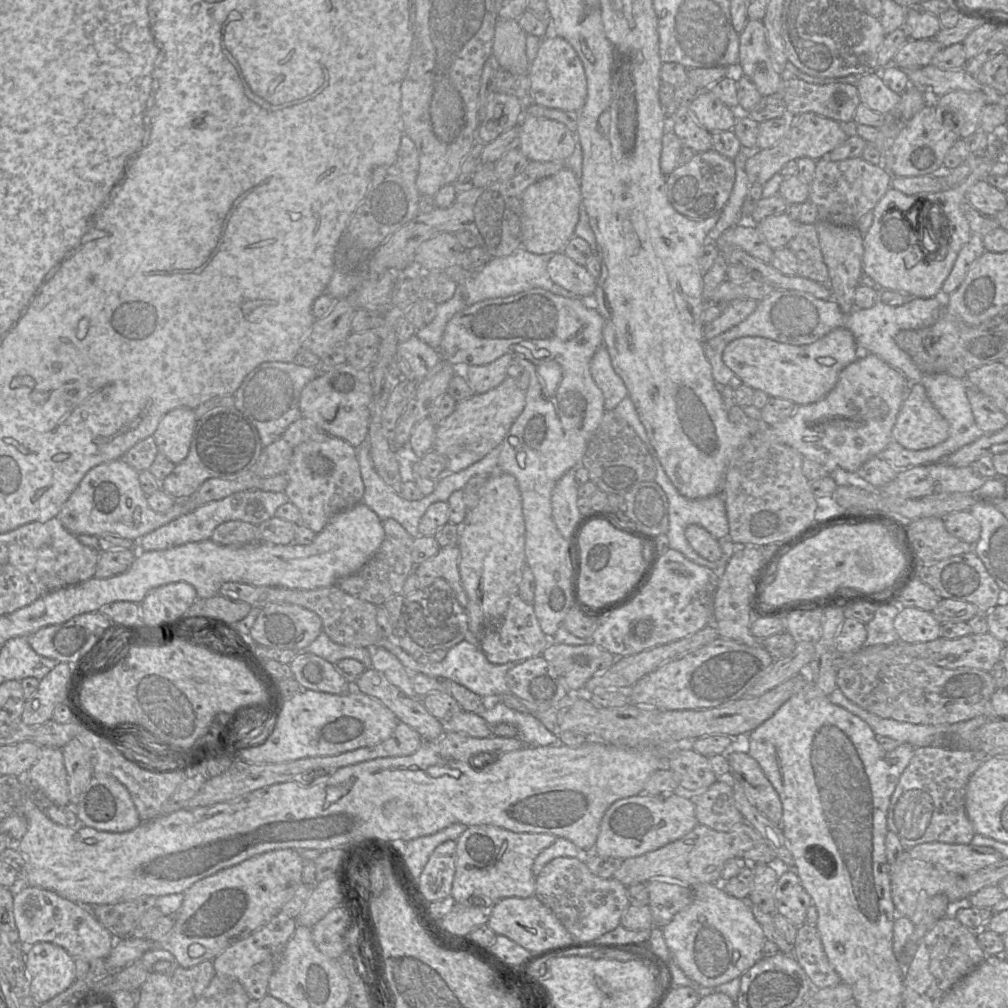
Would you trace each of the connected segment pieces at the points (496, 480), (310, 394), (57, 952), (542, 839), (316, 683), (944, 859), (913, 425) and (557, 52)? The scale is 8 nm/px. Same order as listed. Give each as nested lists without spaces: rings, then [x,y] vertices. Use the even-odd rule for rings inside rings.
[[[497,468],[482,488],[478,504],[467,511],[457,544],[460,549],[461,583],[468,598],[465,609],[470,637],[465,640],[479,645],[482,631],[501,620],[510,599],[518,594],[526,565],[525,539],[522,498],[517,480]]]
[[[344,363],[332,368],[322,368],[322,373],[303,388],[299,409],[302,417],[312,420],[328,435],[348,442],[357,448],[368,434],[372,400],[370,371],[357,370]]]
[[[51,942],[21,944],[26,958],[31,996],[36,1004],[43,1004],[65,991],[76,980],[75,959],[64,948]]]
[[[493,825],[469,826],[457,839],[456,870],[452,882],[451,896],[458,902],[468,899],[499,901],[503,898],[528,898],[535,893],[536,877],[532,866],[539,853],[551,846],[556,836],[547,833],[515,833]]]
[[[302,651],[289,663],[295,680],[305,689],[331,694],[344,694],[352,689],[336,665]]]
[[[928,842],[918,844],[906,851],[913,858],[938,865],[960,876],[983,869],[1001,859],[1007,859],[990,846],[972,844]]]
[[[910,383],[892,429],[893,441],[908,450],[923,450],[944,442],[949,436],[948,422],[942,417],[929,399],[924,386]]]
[[[548,32],[542,38],[537,56],[529,66],[528,77],[534,103],[546,108],[579,112],[587,98],[583,63],[573,46],[564,38]]]

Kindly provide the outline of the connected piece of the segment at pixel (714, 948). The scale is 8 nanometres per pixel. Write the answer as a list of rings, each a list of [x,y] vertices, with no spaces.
[[[720,883],[692,887],[693,900],[662,928],[666,945],[678,967],[698,984],[716,987],[740,977],[763,957],[765,935],[750,907],[727,894]]]

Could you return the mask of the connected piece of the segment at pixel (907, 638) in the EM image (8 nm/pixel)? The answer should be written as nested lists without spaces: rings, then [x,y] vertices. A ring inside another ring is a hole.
[[[900,607],[894,619],[894,628],[905,643],[933,641],[941,637],[941,626],[931,612],[914,607]]]

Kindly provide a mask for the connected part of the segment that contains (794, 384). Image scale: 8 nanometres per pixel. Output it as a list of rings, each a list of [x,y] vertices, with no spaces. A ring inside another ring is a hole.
[[[835,328],[824,337],[808,345],[790,345],[765,337],[746,336],[733,340],[724,349],[722,359],[725,365],[736,375],[736,381],[761,390],[769,397],[792,401],[797,406],[817,402],[836,385],[840,372],[859,358],[861,352],[856,340],[846,328]]]

